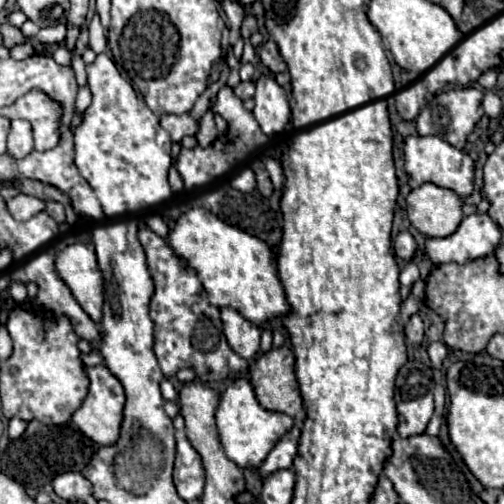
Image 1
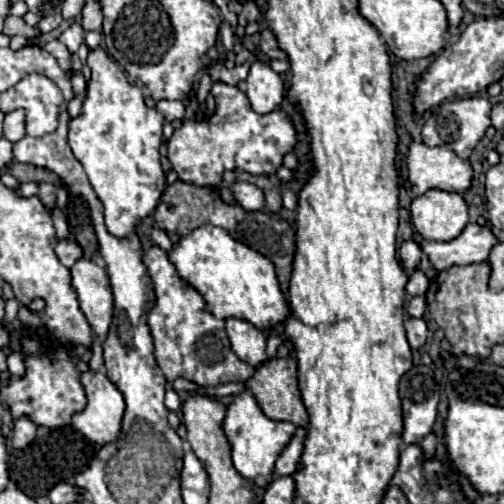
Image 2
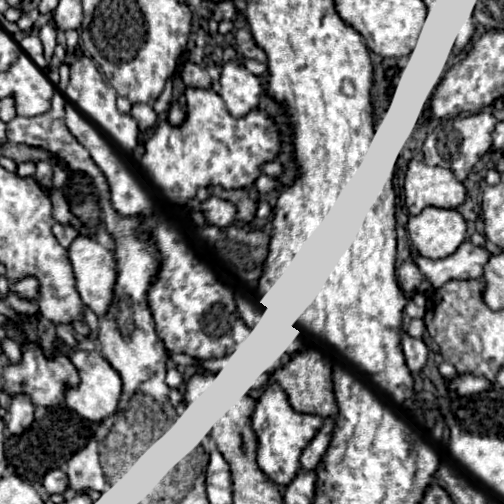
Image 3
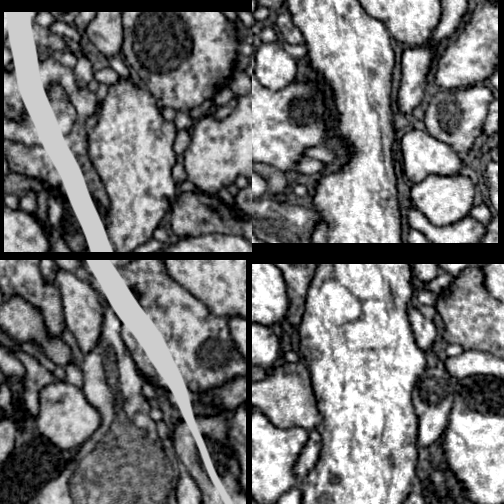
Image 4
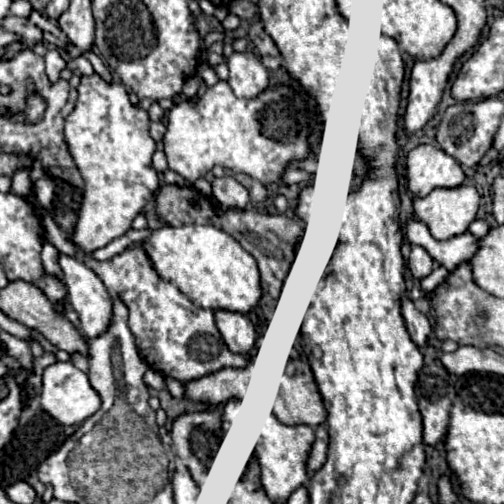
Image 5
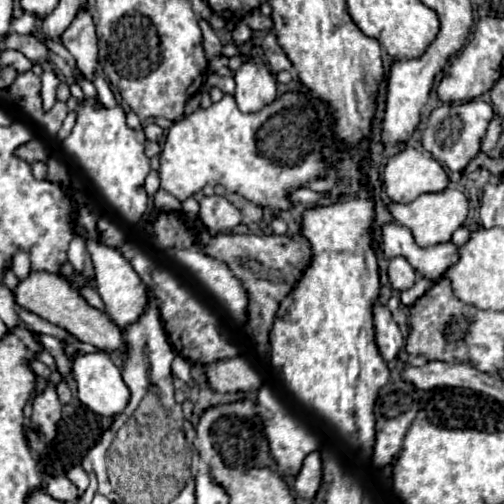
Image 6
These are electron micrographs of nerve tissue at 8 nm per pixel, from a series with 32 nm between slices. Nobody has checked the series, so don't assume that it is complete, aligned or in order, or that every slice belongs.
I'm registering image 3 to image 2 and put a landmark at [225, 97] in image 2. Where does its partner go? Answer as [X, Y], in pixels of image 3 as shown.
[198, 102]

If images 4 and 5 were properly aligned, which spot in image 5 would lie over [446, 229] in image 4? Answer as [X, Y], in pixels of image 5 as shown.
[447, 243]

